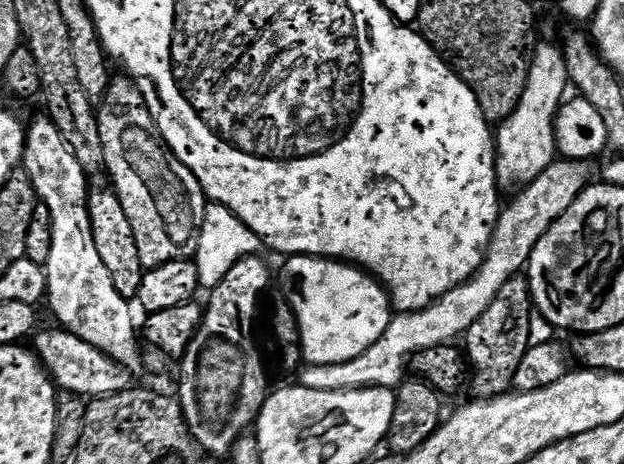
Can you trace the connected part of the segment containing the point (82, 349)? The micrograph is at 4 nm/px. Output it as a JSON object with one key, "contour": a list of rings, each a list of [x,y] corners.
{"contour":[[[63,327],[55,328],[44,330],[41,328],[35,334],[34,352],[39,357],[40,364],[44,366],[44,372],[52,378],[57,390],[76,393],[85,399],[95,399],[97,397],[114,397],[123,394],[129,388],[129,370],[122,365],[117,365],[105,353],[90,347],[90,343],[78,339],[78,335],[69,333]]]}

